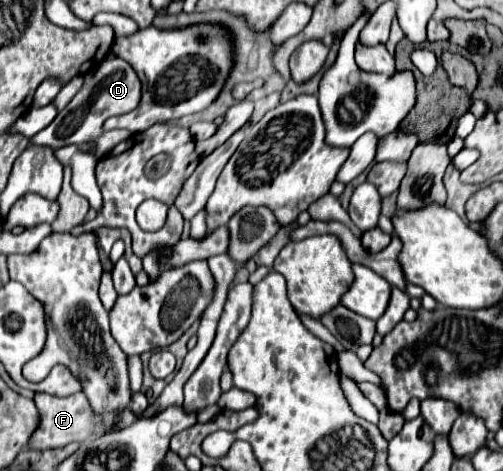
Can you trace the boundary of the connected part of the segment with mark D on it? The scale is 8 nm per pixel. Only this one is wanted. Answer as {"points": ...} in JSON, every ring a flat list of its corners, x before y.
{"points":[[123,59,103,61,99,65,99,69,85,75,85,85,77,93,77,99,73,99,57,115,57,119,53,119,53,123,49,127,45,127,43,131,39,131,31,141,35,145,47,145,53,151,59,147,65,147,65,145,81,145,85,141,95,141,97,149,94,154,101,159,109,154,115,145,132,136,129,131,124,129,115,129,119,131,105,133,101,129,103,121,111,115,121,115,121,113,133,111,139,105,139,101,141,101,141,81,137,79,137,73,133,71,133,67,129,67,129,63,125,63]]}

